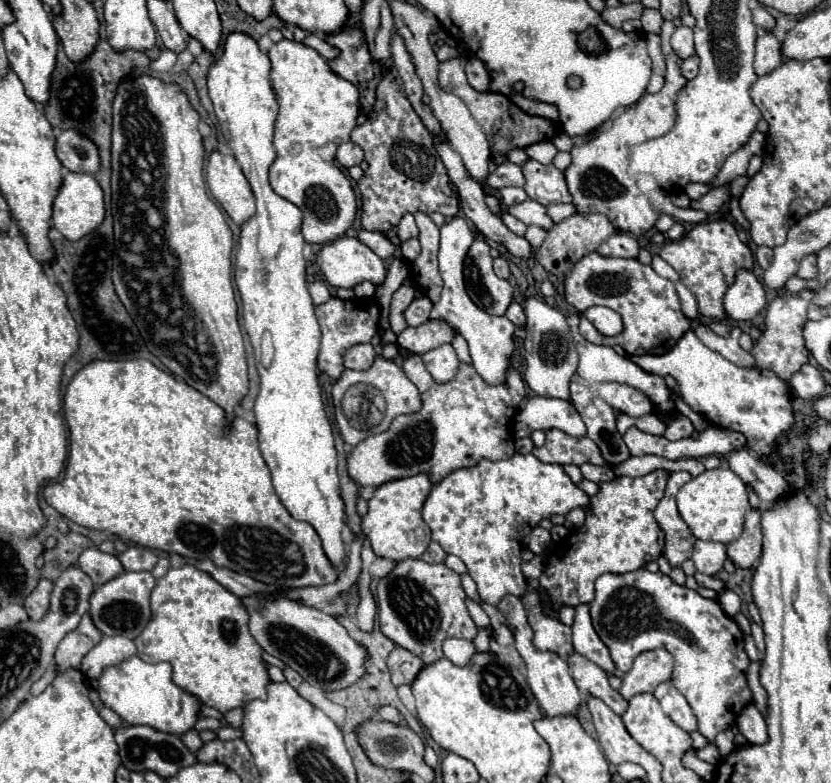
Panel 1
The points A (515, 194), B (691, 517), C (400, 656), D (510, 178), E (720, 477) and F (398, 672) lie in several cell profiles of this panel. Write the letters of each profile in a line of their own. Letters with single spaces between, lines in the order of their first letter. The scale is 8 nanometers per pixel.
A
B E
C F
D

